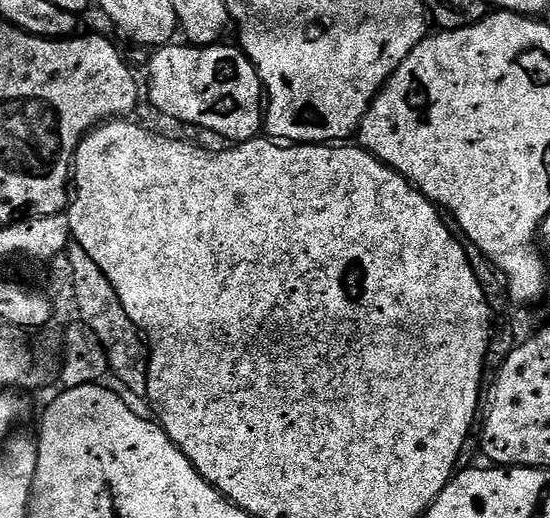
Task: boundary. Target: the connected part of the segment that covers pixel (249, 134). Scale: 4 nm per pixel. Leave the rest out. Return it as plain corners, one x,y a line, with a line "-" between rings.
169,44
161,46
155,51
152,63
148,66
148,86
146,82
146,98
153,102
164,114
177,118
180,122
193,122
204,130
213,130
224,138
229,138
229,143
239,144
249,142
257,137
262,130
262,110
256,105
263,103
266,98
262,89
260,76
252,59
244,53
239,45
224,46
194,46
183,44
176,46

